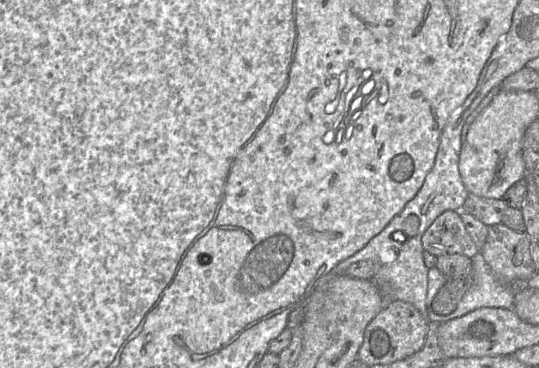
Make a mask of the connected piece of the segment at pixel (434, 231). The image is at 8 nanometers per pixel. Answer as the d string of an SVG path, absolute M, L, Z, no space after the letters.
M447 210L439 215L422 236L424 250L439 257L462 254L472 258L480 252L467 232L458 211Z

